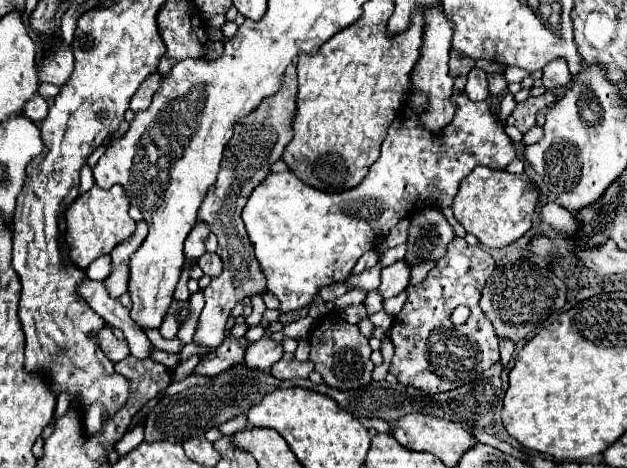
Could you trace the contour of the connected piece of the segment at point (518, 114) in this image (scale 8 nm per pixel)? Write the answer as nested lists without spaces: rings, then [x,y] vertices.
[[[546,91],[546,93],[540,95],[540,97],[528,97],[526,101],[518,103],[516,109],[512,111],[512,115],[514,115],[514,119],[516,119],[516,127],[518,127],[522,133],[530,131],[530,129],[536,125],[536,113],[538,113],[540,109],[544,109],[544,107],[550,107],[554,101],[556,101],[556,95],[554,95],[552,91]]]

